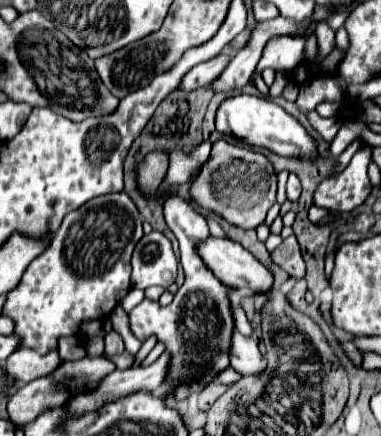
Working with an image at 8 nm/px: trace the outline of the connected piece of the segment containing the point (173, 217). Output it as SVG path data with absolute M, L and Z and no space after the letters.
M170 194L164 200L164 216L166 224L180 242L180 264L186 278L174 294L172 304L160 306L160 302L144 298L134 310L130 310L130 324L138 340L146 342L150 336L156 336L156 340L164 344L164 352L170 356L170 360L168 376L160 390L164 394L172 394L180 402L190 394L202 392L208 382L230 366L234 316L230 308L230 288L210 272L198 254L198 246L210 238L206 220L200 216L194 204L184 202L178 194Z

